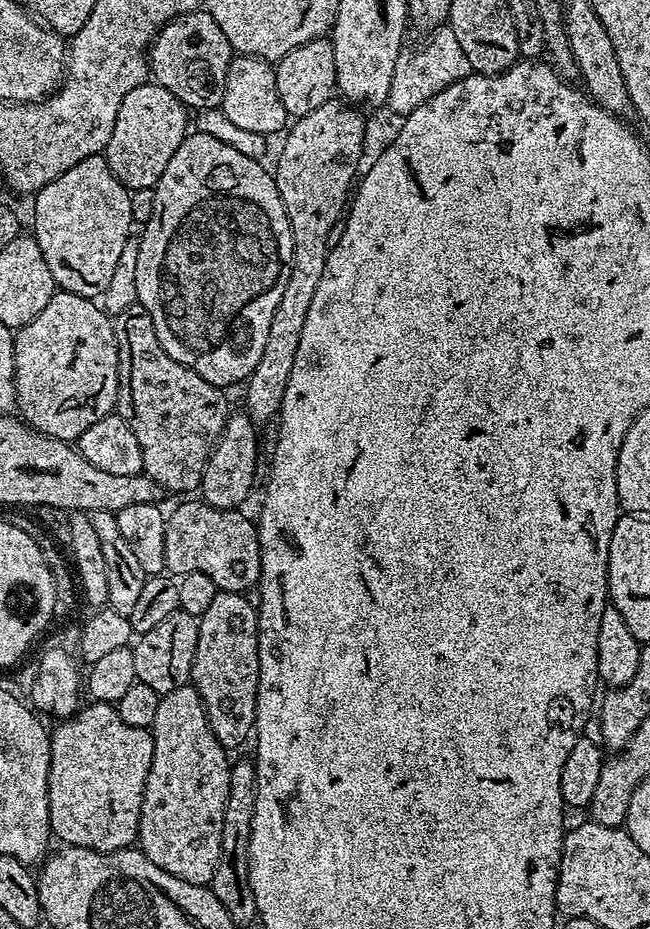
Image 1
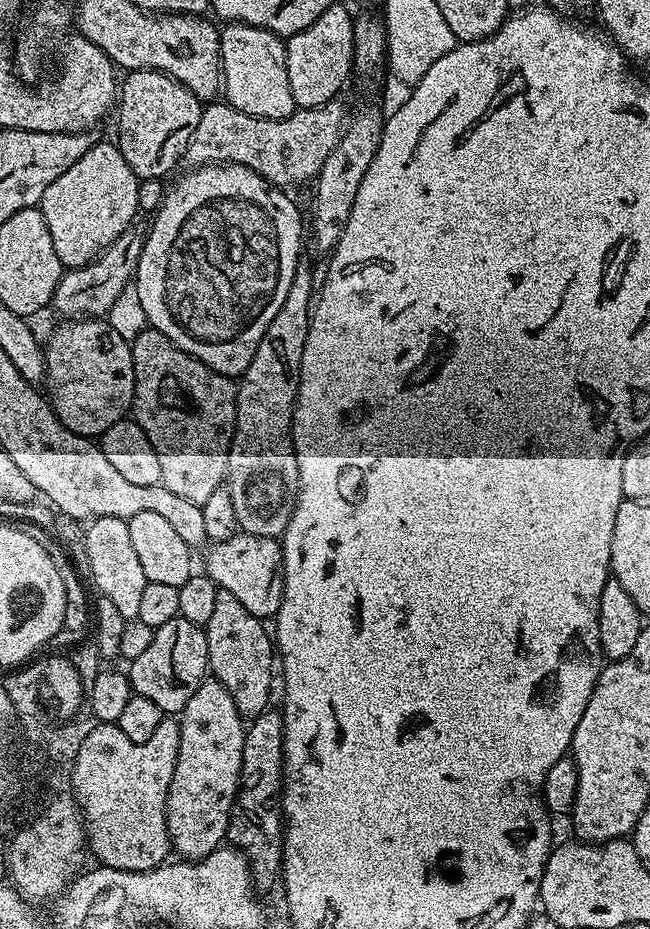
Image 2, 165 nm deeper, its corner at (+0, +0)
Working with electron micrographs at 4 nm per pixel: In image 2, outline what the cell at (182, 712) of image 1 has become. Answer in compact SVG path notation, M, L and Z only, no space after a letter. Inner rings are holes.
M206 678L198 686L198 690L194 690L194 698L190 698L190 702L186 702L186 706L178 714L180 722L180 737L178 738L178 762L174 766L174 778L170 778L170 790L166 798L166 826L168 827L168 837L172 843L172 852L177 857L186 860L200 860L206 854L210 854L214 849L221 847L225 843L228 835L228 816L232 813L232 807L236 801L236 791L240 789L240 771L242 770L242 742L244 741L245 721L240 715L238 706L234 706L234 698L230 698L230 693L226 691L226 686L222 686L222 682Z

